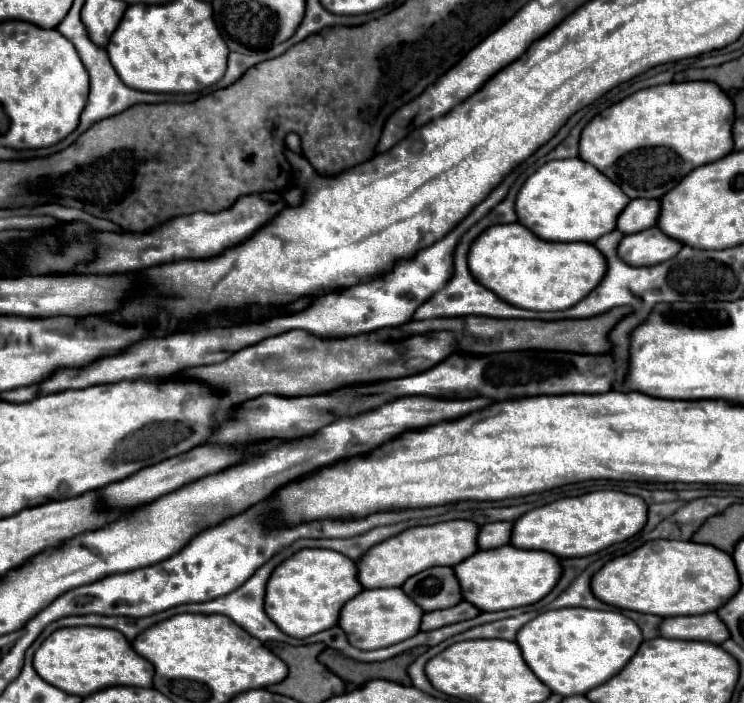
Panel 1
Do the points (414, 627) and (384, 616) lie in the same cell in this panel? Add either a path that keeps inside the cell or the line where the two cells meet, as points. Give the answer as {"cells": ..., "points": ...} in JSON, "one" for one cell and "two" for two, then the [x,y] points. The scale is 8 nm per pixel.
{"cells":"one","points":[[408,612],[390,615]]}

